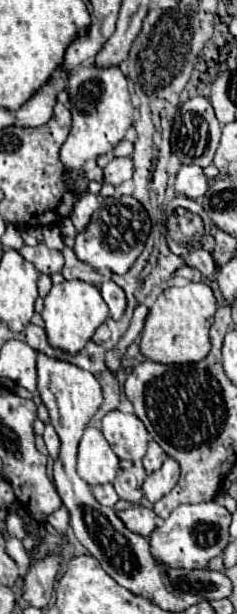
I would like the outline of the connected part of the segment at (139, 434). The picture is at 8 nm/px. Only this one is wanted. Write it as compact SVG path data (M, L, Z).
M110 411L104 415L100 431L104 433L112 451L120 459L138 463L146 455L148 431L136 415L122 413L122 411Z

